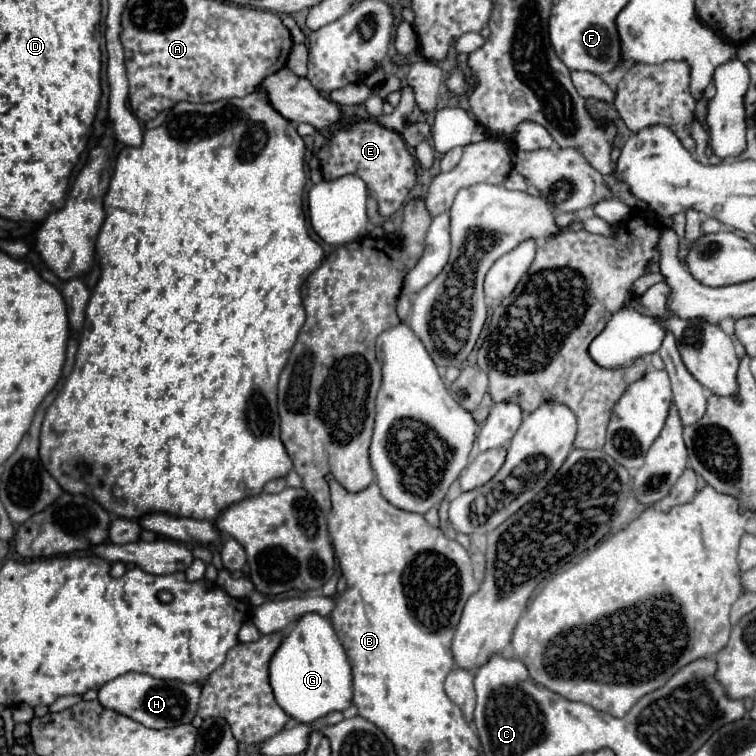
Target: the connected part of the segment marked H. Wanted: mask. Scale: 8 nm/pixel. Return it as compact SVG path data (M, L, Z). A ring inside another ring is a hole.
M128 672L128 674L122 674L122 676L106 682L98 690L98 700L106 708L126 714L128 718L132 718L148 728L160 730L160 728L192 722L192 718L196 714L200 690L202 690L200 684L184 684L178 680L158 680L148 674Z

